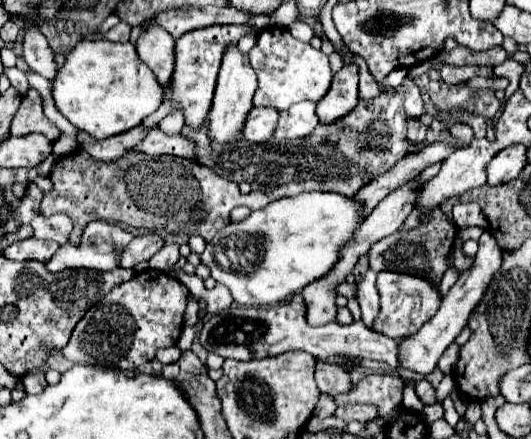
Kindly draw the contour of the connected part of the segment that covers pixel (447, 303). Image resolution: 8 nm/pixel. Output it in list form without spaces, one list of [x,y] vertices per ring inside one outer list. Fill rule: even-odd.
[[[489,231],[483,232],[481,239],[479,239],[479,251],[475,255],[473,267],[469,267],[467,271],[461,273],[457,283],[443,297],[441,307],[435,313],[435,317],[429,319],[429,323],[425,323],[425,327],[421,327],[421,331],[417,331],[415,335],[411,335],[403,341],[403,345],[401,345],[401,367],[417,371],[421,375],[429,375],[437,367],[437,361],[443,355],[443,351],[449,347],[449,343],[453,343],[455,337],[463,331],[473,309],[477,309],[477,305],[481,303],[481,297],[485,295],[493,275],[499,271],[499,267],[503,263],[503,251],[491,234]]]

